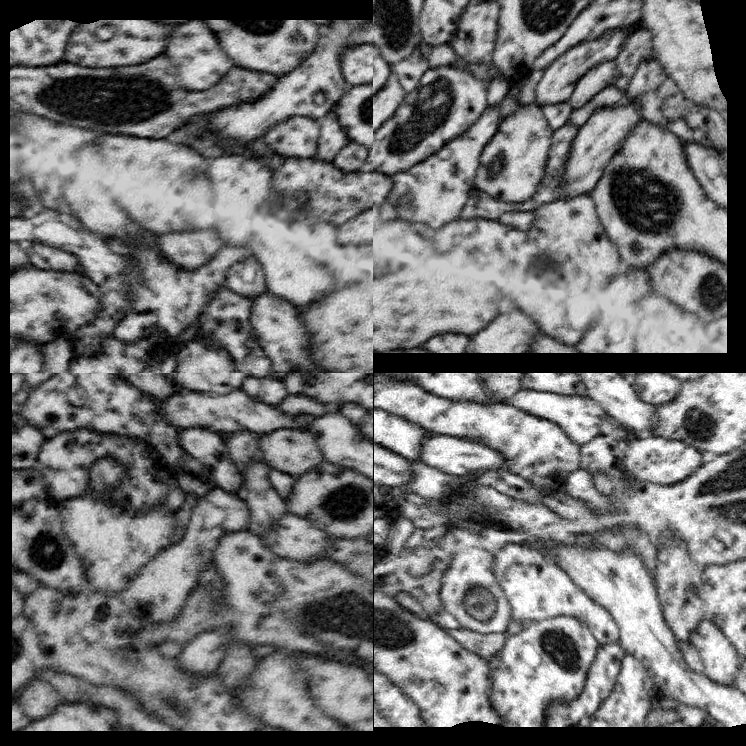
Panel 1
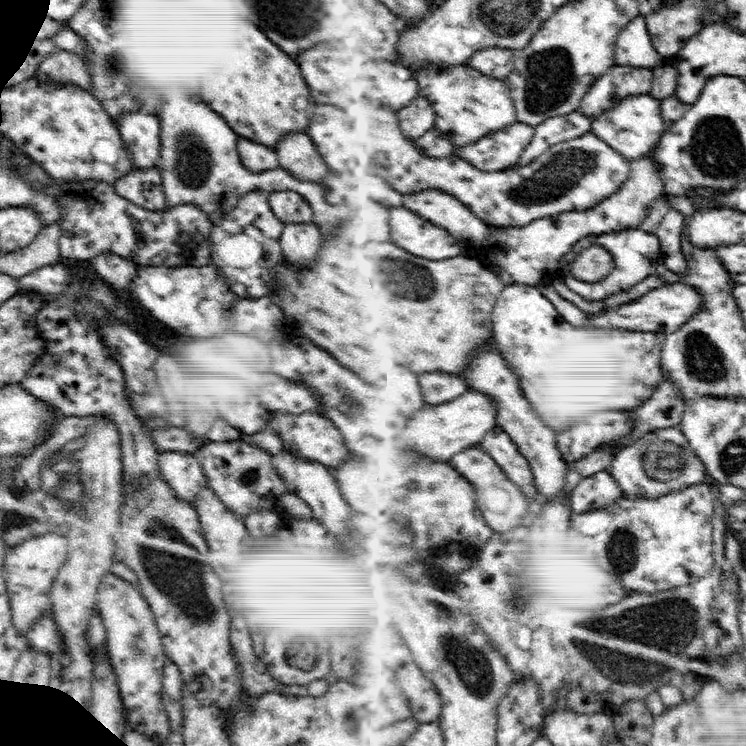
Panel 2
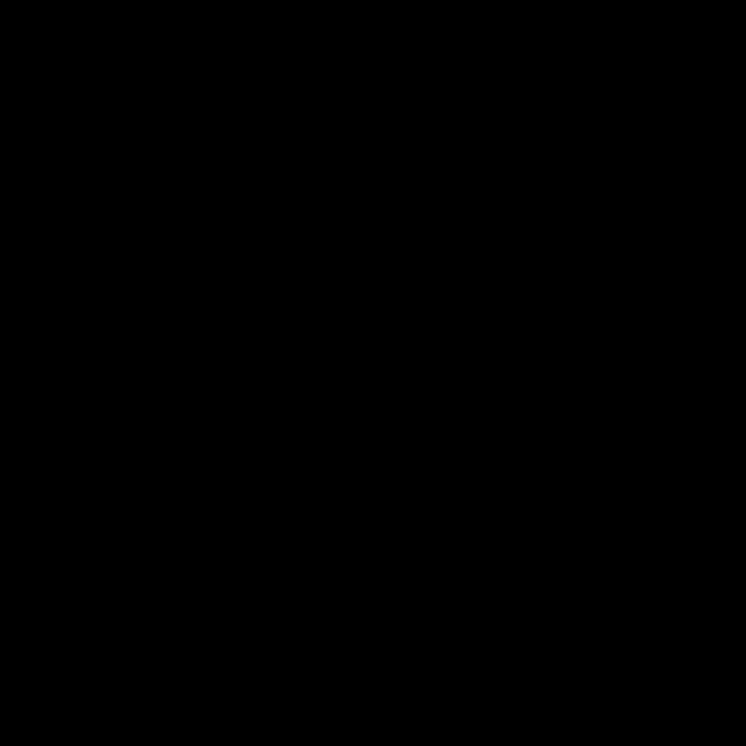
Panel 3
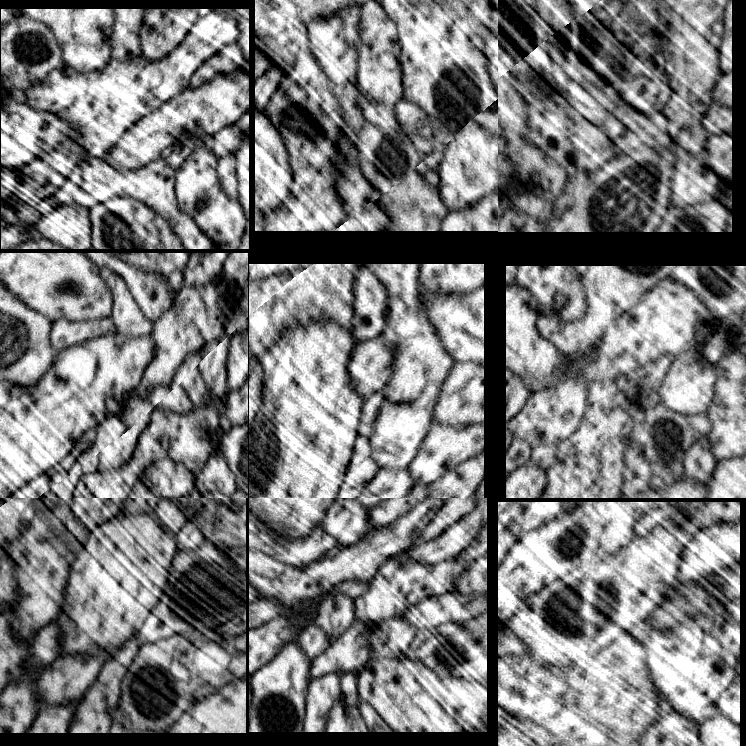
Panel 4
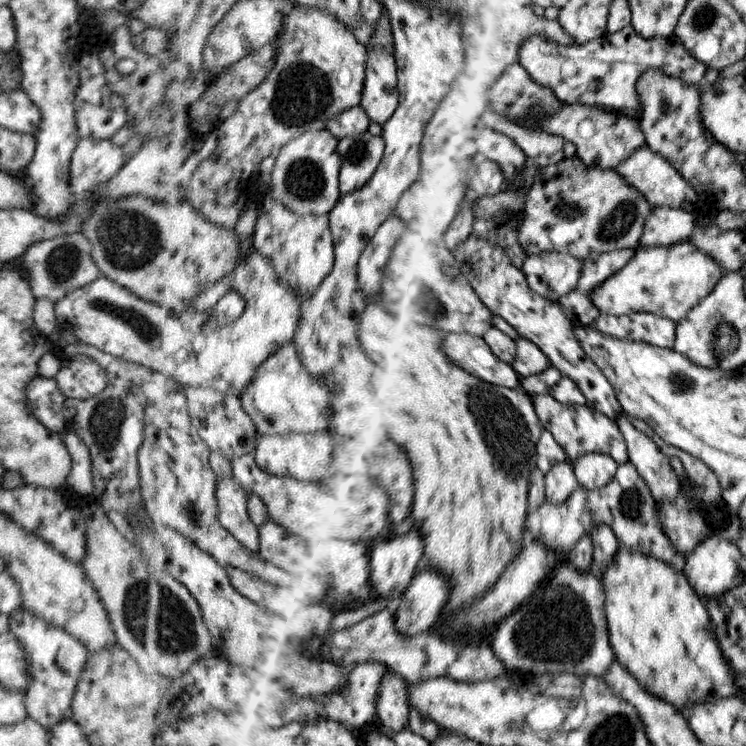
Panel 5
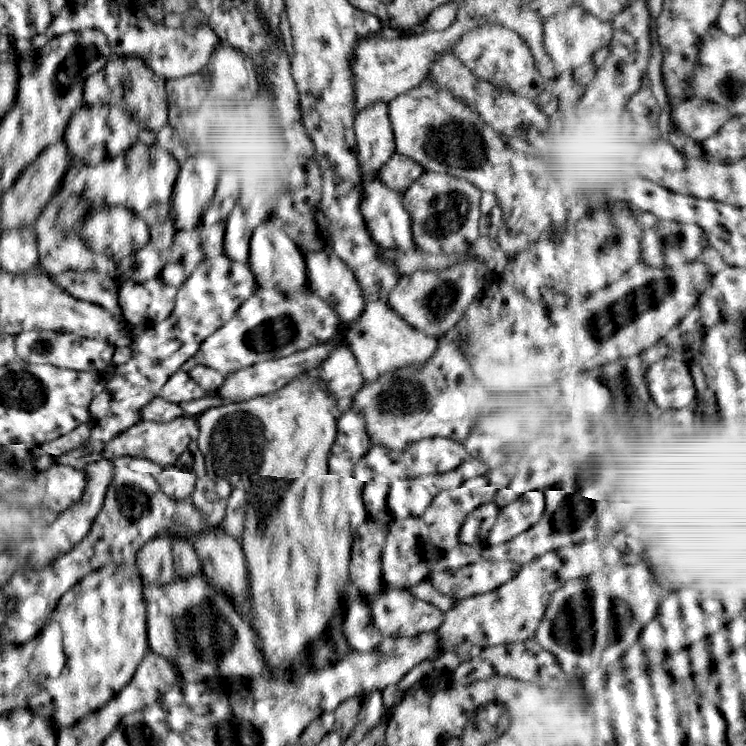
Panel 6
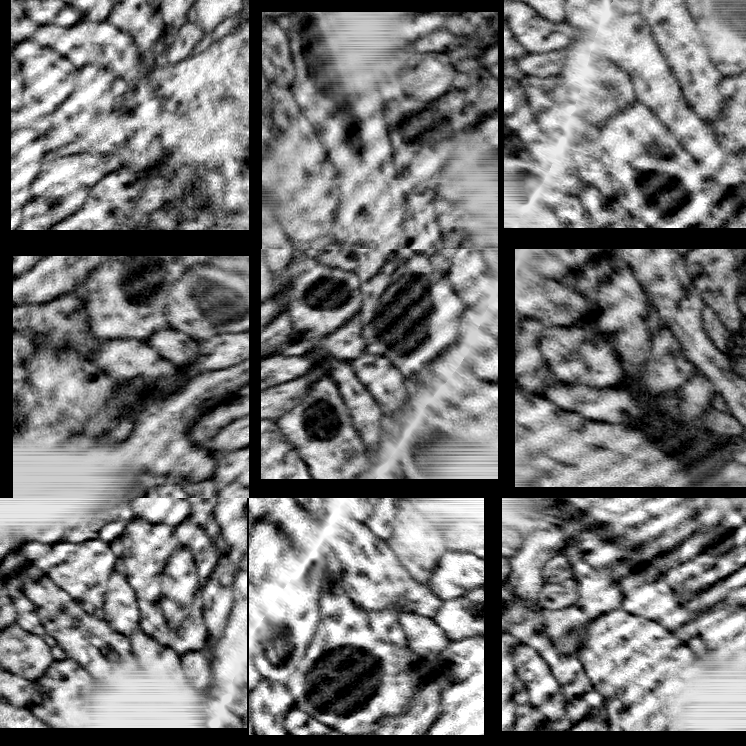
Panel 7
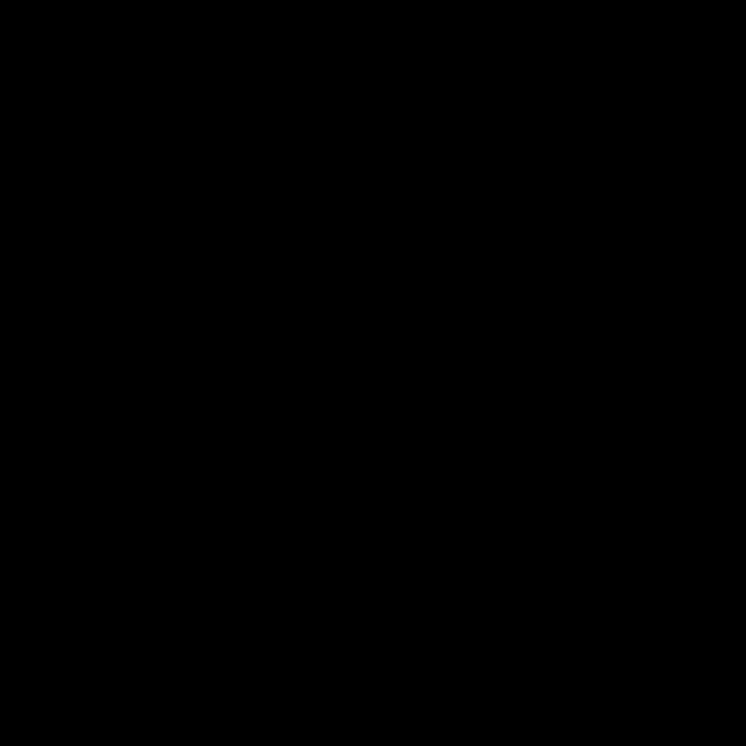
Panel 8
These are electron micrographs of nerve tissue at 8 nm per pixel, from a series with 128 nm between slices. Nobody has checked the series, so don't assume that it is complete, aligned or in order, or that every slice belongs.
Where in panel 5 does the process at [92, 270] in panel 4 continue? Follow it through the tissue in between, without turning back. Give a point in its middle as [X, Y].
[663, 282]

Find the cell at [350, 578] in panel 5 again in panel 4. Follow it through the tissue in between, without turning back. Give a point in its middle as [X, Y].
[408, 498]

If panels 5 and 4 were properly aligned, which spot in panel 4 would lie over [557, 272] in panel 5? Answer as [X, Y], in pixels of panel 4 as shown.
[153, 283]

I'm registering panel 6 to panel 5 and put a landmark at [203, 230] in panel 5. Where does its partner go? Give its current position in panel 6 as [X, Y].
[542, 240]

